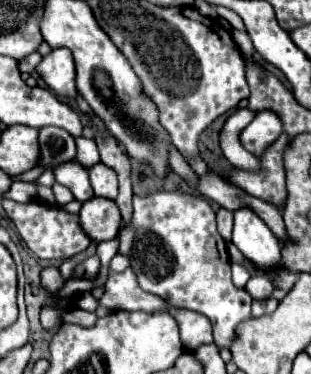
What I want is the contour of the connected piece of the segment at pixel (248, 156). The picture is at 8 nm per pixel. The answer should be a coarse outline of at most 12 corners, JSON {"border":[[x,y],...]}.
{"border":[[250,109],[228,117],[220,147],[234,167],[256,171],[260,160],[242,147],[240,131],[254,119]]}

